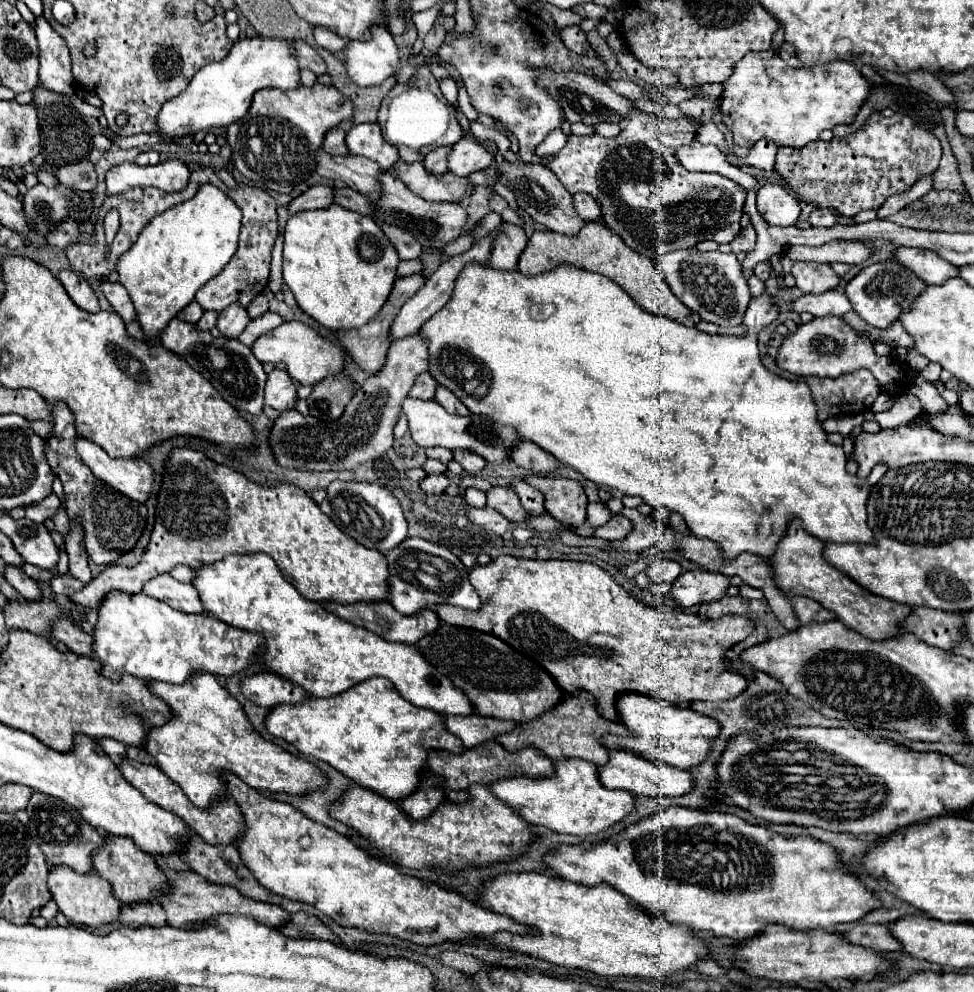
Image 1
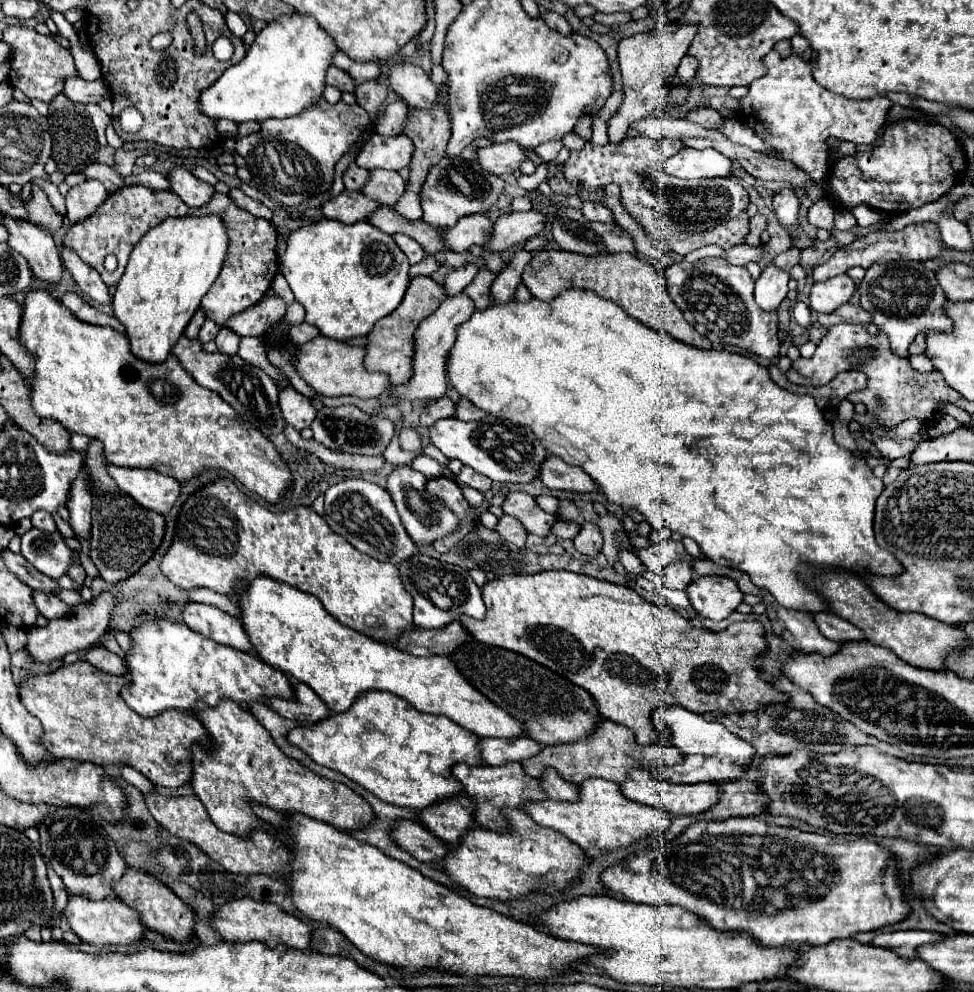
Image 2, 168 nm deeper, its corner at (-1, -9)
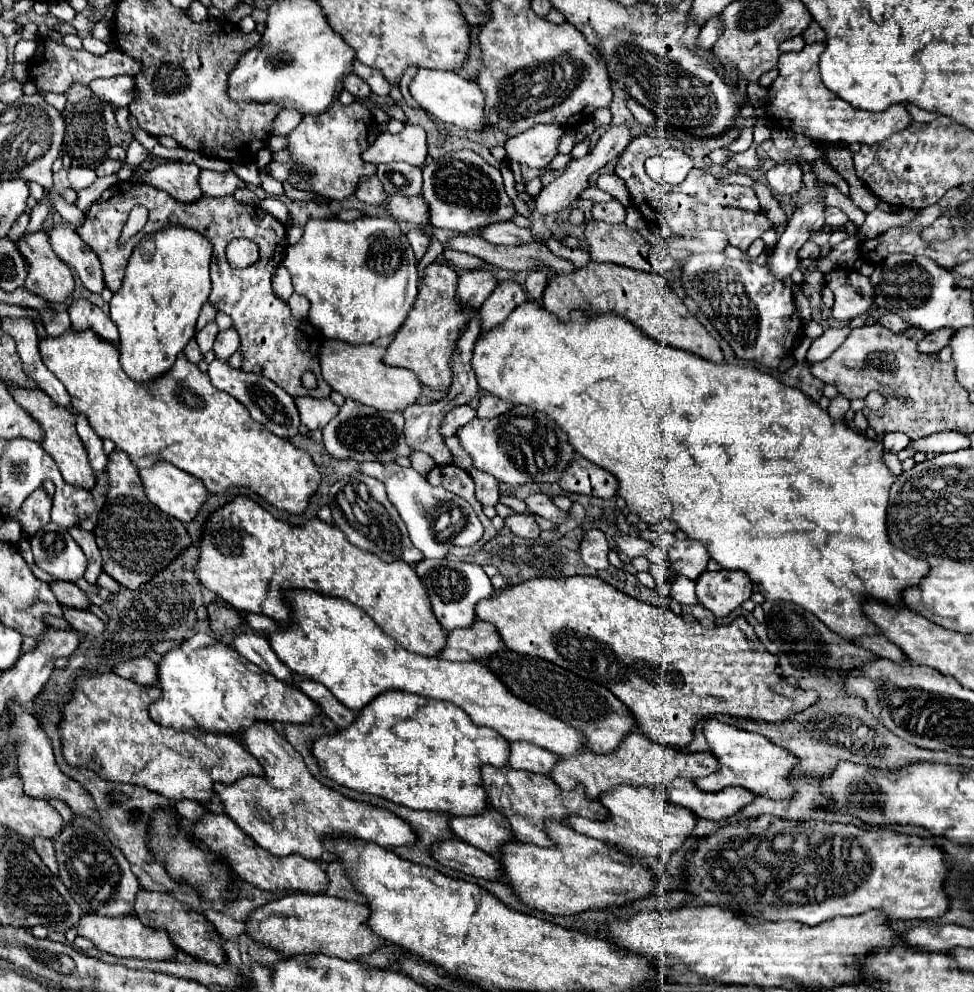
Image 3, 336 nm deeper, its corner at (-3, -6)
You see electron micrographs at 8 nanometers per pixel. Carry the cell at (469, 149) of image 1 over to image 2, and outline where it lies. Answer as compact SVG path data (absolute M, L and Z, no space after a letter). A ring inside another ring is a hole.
M492 143L476 151L476 161L492 175L506 175L518 169L518 163L526 159L526 149L512 143Z

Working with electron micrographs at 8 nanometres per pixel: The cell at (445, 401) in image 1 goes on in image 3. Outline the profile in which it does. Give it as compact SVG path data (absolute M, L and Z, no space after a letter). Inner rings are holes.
M484 394L478 404L478 418L494 418L494 416L500 416L500 414L512 410L512 408L514 408L512 402L494 398L492 394Z

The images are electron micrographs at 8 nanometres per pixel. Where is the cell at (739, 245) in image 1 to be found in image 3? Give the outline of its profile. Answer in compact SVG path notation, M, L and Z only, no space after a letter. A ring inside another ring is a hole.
M756 182L754 190L756 190L756 196L758 196L758 200L760 200L760 206L762 206L764 214L774 222L774 226L784 224L784 222L786 222L786 214L784 214L784 210L782 210L780 202L776 200L776 196L770 192L770 188L764 186L764 184L760 184L760 182Z

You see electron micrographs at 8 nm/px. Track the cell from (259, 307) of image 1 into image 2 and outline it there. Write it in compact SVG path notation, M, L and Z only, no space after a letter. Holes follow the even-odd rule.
M264 297L252 309L236 313L226 321L226 327L236 331L238 335L254 335L264 337L266 331L282 319L286 313L286 303L280 297Z

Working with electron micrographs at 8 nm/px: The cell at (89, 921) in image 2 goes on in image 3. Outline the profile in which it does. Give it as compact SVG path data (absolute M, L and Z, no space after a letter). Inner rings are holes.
M86 914L76 926L78 934L88 938L102 952L114 954L118 958L142 958L142 960L174 960L178 948L170 942L170 936L164 930L152 930L142 926L138 916L126 918L106 918L98 914Z

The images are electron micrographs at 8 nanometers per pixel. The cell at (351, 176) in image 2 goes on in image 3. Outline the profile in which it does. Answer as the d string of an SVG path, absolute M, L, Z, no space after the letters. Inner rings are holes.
M370 176L370 178L362 178L362 182L356 190L356 198L366 204L372 204L372 206L386 206L388 194L384 192L380 180L376 176Z

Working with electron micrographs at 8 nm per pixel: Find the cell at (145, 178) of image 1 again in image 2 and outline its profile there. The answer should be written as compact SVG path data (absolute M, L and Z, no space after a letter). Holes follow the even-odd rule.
M182 167L170 169L166 173L166 179L168 179L170 191L176 193L188 207L200 207L200 205L208 203L208 199L214 193L212 185L200 181L188 169L182 169Z

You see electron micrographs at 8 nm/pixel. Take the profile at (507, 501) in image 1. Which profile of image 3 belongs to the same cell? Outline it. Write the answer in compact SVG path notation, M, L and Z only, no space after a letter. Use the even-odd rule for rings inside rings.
M532 494L526 500L526 504L528 504L528 508L530 508L532 514L538 514L542 518L548 518L548 520L552 520L558 526L562 522L566 522L566 518L568 518L568 512L560 510L558 506L554 506L554 502L550 500L550 496L546 496L546 494Z

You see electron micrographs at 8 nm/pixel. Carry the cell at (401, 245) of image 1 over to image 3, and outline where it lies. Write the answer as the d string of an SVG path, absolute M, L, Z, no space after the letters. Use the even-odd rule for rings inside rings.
M418 228L418 230L408 232L406 238L408 238L408 242L410 242L410 246L412 246L414 254L416 254L416 258L420 260L420 258L426 254L428 246L430 246L430 238L428 238L428 234L426 234L422 228Z

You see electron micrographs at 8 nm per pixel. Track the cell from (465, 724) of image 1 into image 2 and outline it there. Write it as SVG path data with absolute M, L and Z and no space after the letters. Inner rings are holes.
M482 737L478 741L478 749L484 765L502 765L506 761L524 761L524 757L532 757L532 753L538 753L542 745L528 737L514 739Z

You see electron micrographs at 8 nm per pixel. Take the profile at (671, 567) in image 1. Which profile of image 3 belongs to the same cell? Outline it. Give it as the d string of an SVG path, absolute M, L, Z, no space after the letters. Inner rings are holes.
M644 530L640 534L642 538L650 540L650 542L656 542L660 544L668 556L670 556L670 562L674 566L674 570L690 580L696 580L708 566L708 560L710 560L710 554L706 550L704 544L700 544L698 540L676 540L672 534L658 534L654 530Z

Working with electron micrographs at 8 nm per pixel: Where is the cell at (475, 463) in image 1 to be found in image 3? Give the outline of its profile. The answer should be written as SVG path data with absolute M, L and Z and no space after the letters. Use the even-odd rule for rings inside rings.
M468 470L468 474L472 474L472 480L476 482L476 498L480 500L482 506L496 506L500 492L498 492L498 480L482 470Z

